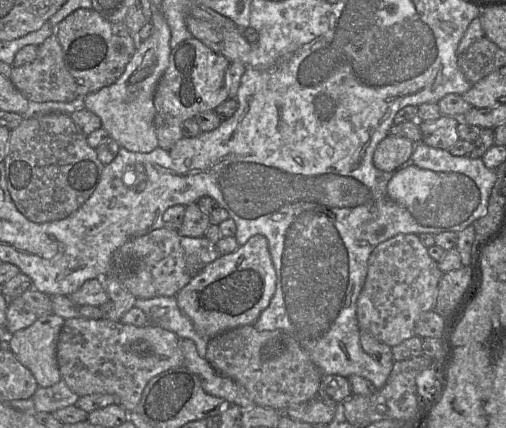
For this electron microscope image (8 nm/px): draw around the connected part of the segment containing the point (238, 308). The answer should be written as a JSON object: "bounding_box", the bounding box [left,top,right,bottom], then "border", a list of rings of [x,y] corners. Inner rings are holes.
{"bounding_box":[175,235,276,339],"border":[[[263,235],[252,236],[233,253],[204,267],[175,296],[195,330],[208,339],[230,329],[253,325],[268,307],[276,289],[276,271]]]}

